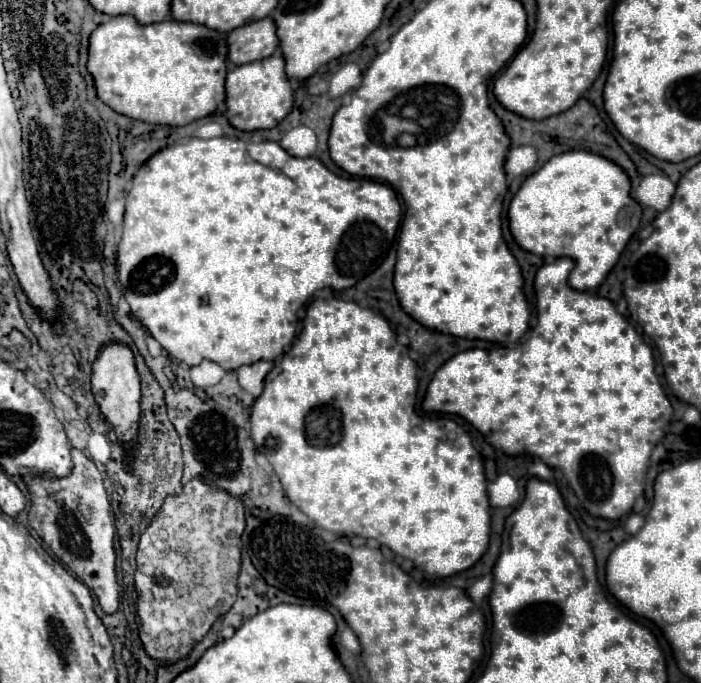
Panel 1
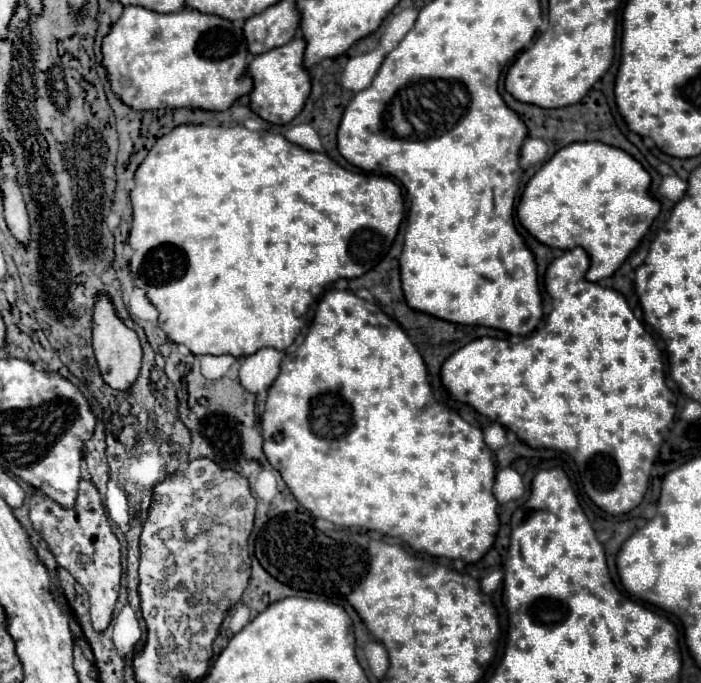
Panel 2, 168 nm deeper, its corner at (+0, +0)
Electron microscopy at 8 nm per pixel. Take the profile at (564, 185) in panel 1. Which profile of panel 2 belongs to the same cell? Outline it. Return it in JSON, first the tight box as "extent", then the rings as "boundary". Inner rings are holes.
{"extent":[517,142,659,282],"boundary":[[[573,142],[527,182],[517,204],[517,218],[545,246],[561,250],[581,246],[591,260],[585,278],[599,282],[625,262],[659,214],[659,202],[647,194],[649,184],[649,172],[627,152],[601,142]]]}

